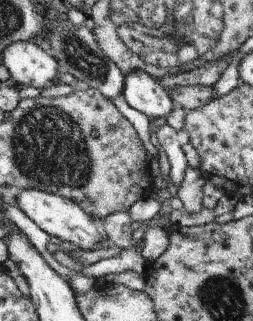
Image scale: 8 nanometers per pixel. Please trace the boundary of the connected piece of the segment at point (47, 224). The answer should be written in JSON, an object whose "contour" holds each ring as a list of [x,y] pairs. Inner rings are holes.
{"contour":[[[21,189],[17,194],[16,206],[29,220],[33,221],[39,229],[59,240],[69,242],[83,251],[93,251],[106,239],[100,224],[85,213],[74,201],[63,196],[47,193],[36,189]]]}

